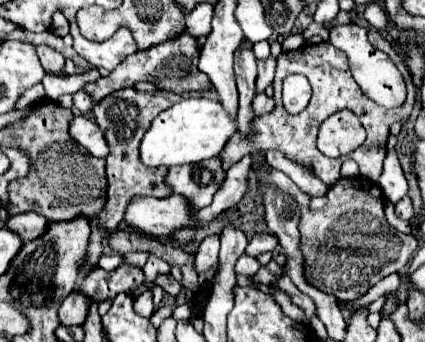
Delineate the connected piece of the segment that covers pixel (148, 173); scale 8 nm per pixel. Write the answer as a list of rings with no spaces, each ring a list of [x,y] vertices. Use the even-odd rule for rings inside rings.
[[[121,89],[115,91],[111,95],[107,95],[105,99],[101,99],[95,107],[95,119],[99,129],[105,135],[105,141],[111,149],[111,153],[105,157],[105,173],[107,173],[107,201],[105,207],[95,215],[90,222],[91,234],[89,237],[89,249],[87,249],[87,257],[83,261],[83,265],[79,267],[79,281],[75,291],[79,291],[79,283],[83,281],[83,277],[87,277],[87,273],[91,273],[91,269],[99,267],[99,259],[103,255],[103,239],[107,237],[107,233],[113,233],[119,223],[123,221],[123,213],[127,203],[131,201],[131,197],[135,195],[151,195],[151,197],[167,197],[171,191],[169,187],[165,187],[163,177],[167,173],[165,167],[145,167],[139,161],[139,143],[141,137],[145,135],[147,127],[151,125],[151,119],[155,115],[159,115],[161,111],[165,111],[167,107],[171,107],[171,101],[163,95],[153,95],[153,93],[141,93],[135,89]]]

